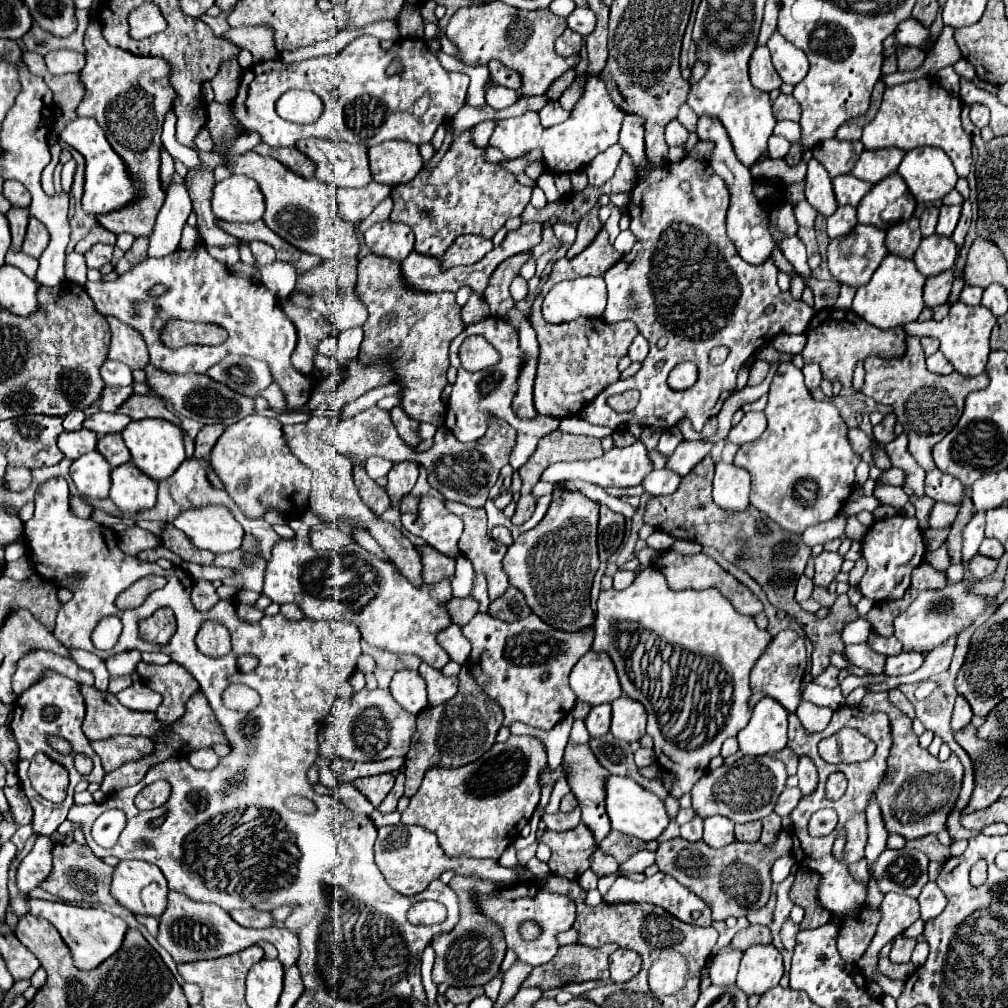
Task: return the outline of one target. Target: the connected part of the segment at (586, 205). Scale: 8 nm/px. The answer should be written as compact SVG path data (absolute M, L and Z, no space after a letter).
M587 185L583 191L577 191L575 195L567 195L567 197L561 197L559 201L553 201L553 203L547 203L545 207L541 209L535 209L533 205L527 205L521 219L525 223L531 223L531 221L547 221L547 219L559 219L559 221L567 221L567 223L579 223L579 219L583 215L587 215L599 201L601 197L601 187L591 187Z

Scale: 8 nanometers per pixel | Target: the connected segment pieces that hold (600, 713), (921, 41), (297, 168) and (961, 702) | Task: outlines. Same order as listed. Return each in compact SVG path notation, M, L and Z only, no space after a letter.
M609 703L591 707L591 713L585 719L587 731L593 739L599 739L605 733L609 733L609 723L611 723L611 705Z
M905 19L897 25L895 31L895 39L899 45L907 45L907 47L919 47L923 51L931 51L933 49L933 41L931 41L931 33L927 27L921 27L921 23L917 23L917 19Z
M259 143L253 147L255 153L261 153L265 157L273 157L279 163L283 163L287 169L291 169L293 173L309 179L313 177L313 161L305 155L301 155L295 147L271 147L267 143Z
M959 695L959 697L957 697L957 703L955 703L953 719L951 719L951 727L953 727L953 731L963 729L963 727L971 721L971 717L973 717L973 711L971 711L971 707L969 707L967 699Z

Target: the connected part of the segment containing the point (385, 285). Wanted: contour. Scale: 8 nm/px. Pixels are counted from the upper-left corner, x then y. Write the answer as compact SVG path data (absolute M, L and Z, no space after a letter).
M373 253L359 259L357 275L361 299L365 299L369 307L369 317L363 323L365 339L359 353L363 363L373 363L377 357L391 357L393 365L401 367L399 383L405 387L401 393L403 411L415 421L443 425L445 405L441 403L441 393L447 385L449 343L465 329L455 293L409 291L405 283L401 283L399 263Z

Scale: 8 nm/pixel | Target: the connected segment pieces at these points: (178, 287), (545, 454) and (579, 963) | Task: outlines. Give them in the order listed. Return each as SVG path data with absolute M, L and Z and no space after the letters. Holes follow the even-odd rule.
M199 243L191 249L177 249L161 259L147 257L143 263L133 267L133 271L121 275L117 281L87 281L85 291L95 301L97 311L101 311L105 317L113 315L121 319L123 323L135 327L143 335L149 349L151 365L155 365L165 373L205 373L209 367L225 359L225 355L235 353L263 359L269 365L273 381L281 387L289 411L299 411L309 401L313 385L307 379L307 375L299 373L291 365L291 353L297 345L297 331L283 313L283 309L279 307L275 295L269 293L257 281L247 281L233 275L227 269L227 265L219 263L207 253L205 243ZM157 283L163 283L167 291L155 297L157 311L149 327L149 313L147 313L149 289ZM157 315L163 315L163 321L183 319L183 321L213 323L217 327L223 327L229 333L229 339L217 347L185 345L177 351L171 351L163 347L163 343L157 339Z
M553 431L541 439L537 451L529 457L529 461L519 469L523 481L539 481L541 473L557 461L579 461L579 459L595 459L601 457L603 449L599 439L585 435L569 435L563 431Z
M571 943L559 947L555 959L551 963L533 967L529 977L521 983L521 987L539 987L541 991L553 989L553 987L563 987L567 983L581 983L581 981L591 981L591 979L609 979L609 955L617 951L617 943L607 943L601 947L587 947L581 943Z

